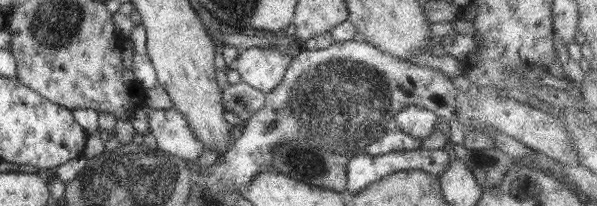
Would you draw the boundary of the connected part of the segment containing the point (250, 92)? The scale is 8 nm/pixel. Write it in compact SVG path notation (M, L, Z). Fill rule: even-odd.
M244 81L230 84L223 90L222 96L224 108L231 110L245 121L264 106L265 100L265 93Z

